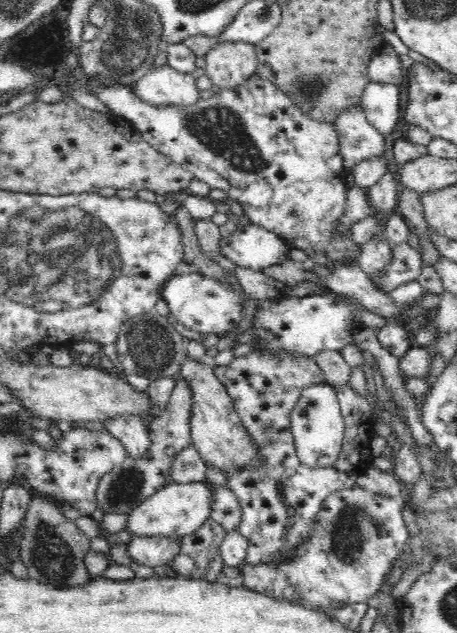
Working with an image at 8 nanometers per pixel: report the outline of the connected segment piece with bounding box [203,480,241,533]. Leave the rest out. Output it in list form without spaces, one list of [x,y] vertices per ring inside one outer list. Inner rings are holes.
[[[210,480],[203,482],[211,493],[210,517],[221,524],[227,533],[236,531],[241,519],[241,510],[232,489],[222,484],[214,484]]]

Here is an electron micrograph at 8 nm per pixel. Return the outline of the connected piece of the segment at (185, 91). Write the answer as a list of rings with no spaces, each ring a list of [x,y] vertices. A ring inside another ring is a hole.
[[[167,63],[162,67],[152,67],[152,70],[145,74],[134,84],[135,94],[140,101],[144,100],[146,105],[153,108],[172,107],[184,109],[194,107],[200,100],[199,93],[194,82],[196,79],[192,74],[182,74],[172,70]]]

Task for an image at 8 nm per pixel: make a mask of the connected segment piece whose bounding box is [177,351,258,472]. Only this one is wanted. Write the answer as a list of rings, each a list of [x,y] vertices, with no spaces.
[[[189,351],[180,365],[177,376],[182,378],[191,392],[189,425],[194,447],[208,466],[214,466],[220,472],[222,469],[234,469],[258,460],[257,448],[249,439],[227,388],[214,374],[215,368],[202,360],[194,360],[188,353]]]

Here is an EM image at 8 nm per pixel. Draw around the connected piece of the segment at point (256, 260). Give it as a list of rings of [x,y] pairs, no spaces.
[[[239,224],[236,232],[233,236],[230,236],[227,240],[222,240],[222,251],[224,255],[230,258],[236,265],[242,265],[244,267],[250,267],[258,271],[263,271],[268,266],[288,262],[286,251],[288,250],[288,244],[284,240],[277,236],[274,232],[269,232],[266,228],[261,228],[256,224]]]

